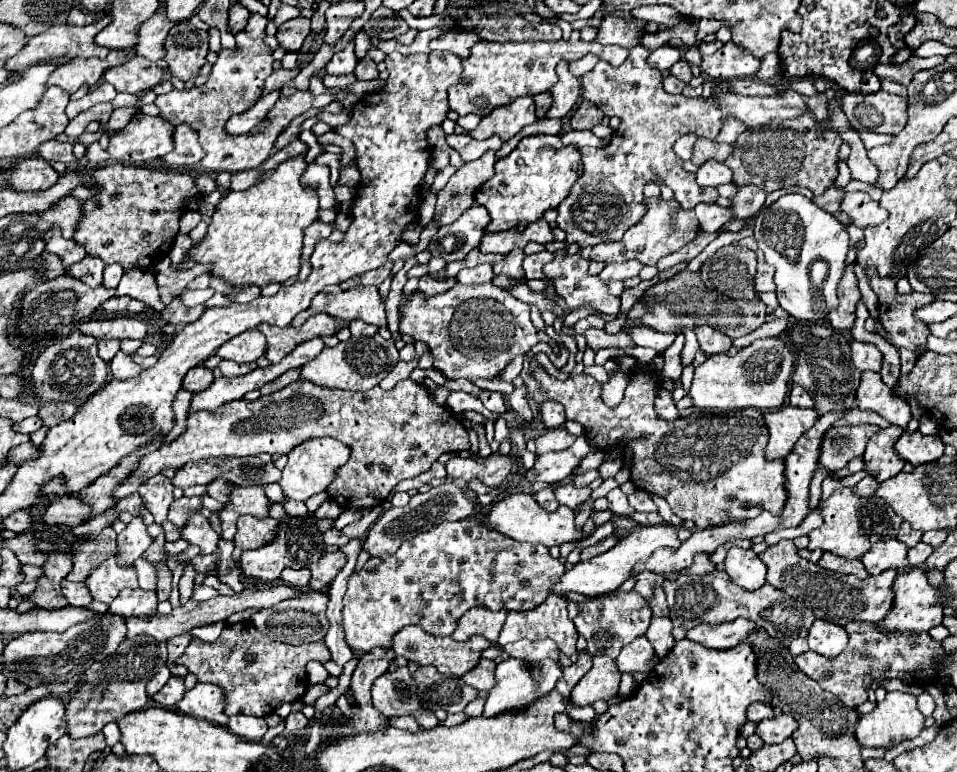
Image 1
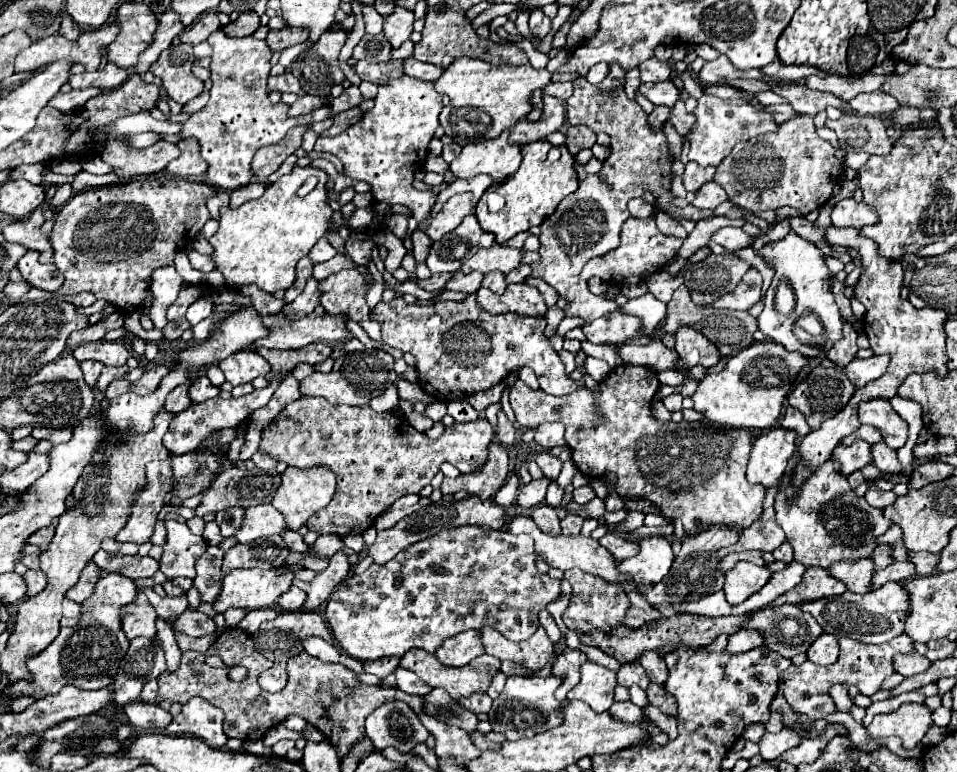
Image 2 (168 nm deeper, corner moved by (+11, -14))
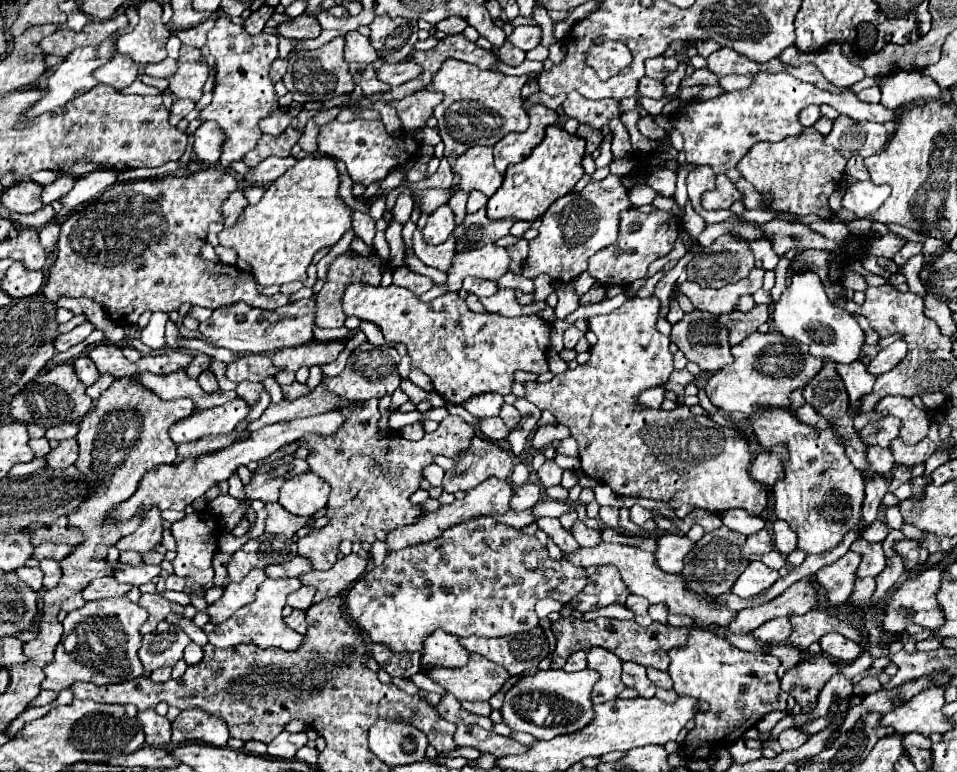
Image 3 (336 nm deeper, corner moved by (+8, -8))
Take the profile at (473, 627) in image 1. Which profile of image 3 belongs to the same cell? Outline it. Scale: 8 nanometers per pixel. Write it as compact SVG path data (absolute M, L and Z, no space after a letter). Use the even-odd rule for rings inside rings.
M437 629L423 643L421 671L427 673L431 667L463 667L469 661L469 653L459 645L457 637Z

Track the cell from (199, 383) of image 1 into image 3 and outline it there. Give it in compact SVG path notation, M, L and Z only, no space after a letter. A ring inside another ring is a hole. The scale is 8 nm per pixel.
M207 369L207 371L203 371L201 375L199 375L199 385L201 385L201 389L203 391L207 391L207 393L213 393L213 391L217 391L219 389L219 385L217 385L217 379L215 379L215 375L213 375L213 371L211 369Z

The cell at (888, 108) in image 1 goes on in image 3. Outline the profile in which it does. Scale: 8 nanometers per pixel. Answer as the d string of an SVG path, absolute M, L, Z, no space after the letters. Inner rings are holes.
M839 115L833 123L833 131L825 137L827 145L833 145L845 159L853 155L871 157L885 149L889 141L889 133L881 123L853 121L851 117Z

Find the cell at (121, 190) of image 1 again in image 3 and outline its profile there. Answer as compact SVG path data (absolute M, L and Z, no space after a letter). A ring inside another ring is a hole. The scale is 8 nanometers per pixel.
M209 167L209 169L203 169L199 173L193 173L193 175L185 175L185 177L163 177L163 179L145 179L145 181L125 181L125 183L115 183L111 185L95 203L87 203L81 211L77 213L71 213L67 221L61 223L61 233L59 233L59 241L57 241L57 259L45 279L45 285L41 287L41 293L47 301L51 303L57 303L57 299L61 297L87 297L87 299L93 299L97 301L109 319L113 319L117 325L121 327L127 327L127 325L135 325L139 315L145 313L145 311L165 311L165 313L171 313L171 311L177 311L183 303L193 303L193 305L199 305L199 307L209 307L209 309L219 309L219 307L229 307L229 305L235 305L235 303L247 303L251 307L257 307L257 309L277 309L277 307L283 307L289 297L283 295L283 293L275 293L275 297L267 297L263 293L257 291L257 283L253 279L251 273L243 273L241 269L237 267L231 267L231 265L223 265L223 263L215 263L215 261L207 261L201 257L201 247L207 243L207 227L209 223L221 223L223 221L223 213L221 213L221 205L227 201L227 197L239 189L239 183L235 179L233 173L221 169L221 167Z

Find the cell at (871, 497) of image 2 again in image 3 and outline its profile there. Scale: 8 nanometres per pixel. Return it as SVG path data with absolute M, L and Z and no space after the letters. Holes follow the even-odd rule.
M898 467L897 469L898 470L896 470L895 472L895 477L893 478L891 484L888 487L888 490L890 492L893 492L899 486L908 482L912 478L911 473L908 473L911 472L911 470L907 469L906 467Z

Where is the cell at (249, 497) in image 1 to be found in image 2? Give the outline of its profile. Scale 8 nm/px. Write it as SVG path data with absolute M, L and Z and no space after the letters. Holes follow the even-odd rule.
M262 503L256 507L246 507L244 521L234 537L238 543L252 543L254 539L260 539L260 537L278 535L284 529L286 529L286 523L282 513L276 511L270 503Z

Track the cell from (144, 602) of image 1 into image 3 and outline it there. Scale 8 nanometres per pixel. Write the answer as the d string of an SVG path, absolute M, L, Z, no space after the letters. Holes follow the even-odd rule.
M145 593L141 595L139 599L139 605L149 613L149 619L147 623L141 627L141 633L149 633L153 631L169 613L177 613L177 615L183 615L183 607L173 603L173 601L167 601L163 595L151 595L151 593Z

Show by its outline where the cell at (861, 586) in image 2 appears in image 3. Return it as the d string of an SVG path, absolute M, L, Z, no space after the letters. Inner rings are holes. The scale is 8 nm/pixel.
M847 551L845 557L837 559L835 563L815 573L815 583L827 591L827 603L831 607L839 607L849 599L853 591L855 571L857 571L859 561L861 557L855 551Z

